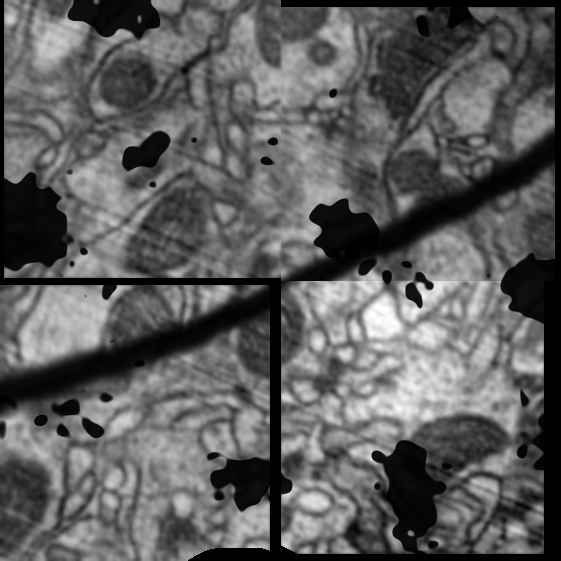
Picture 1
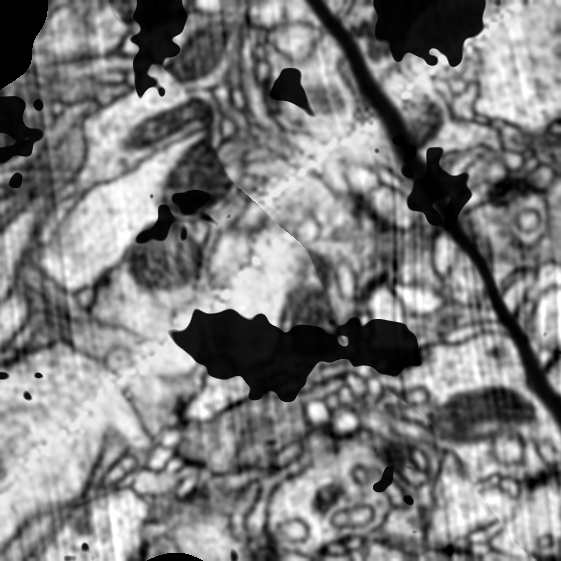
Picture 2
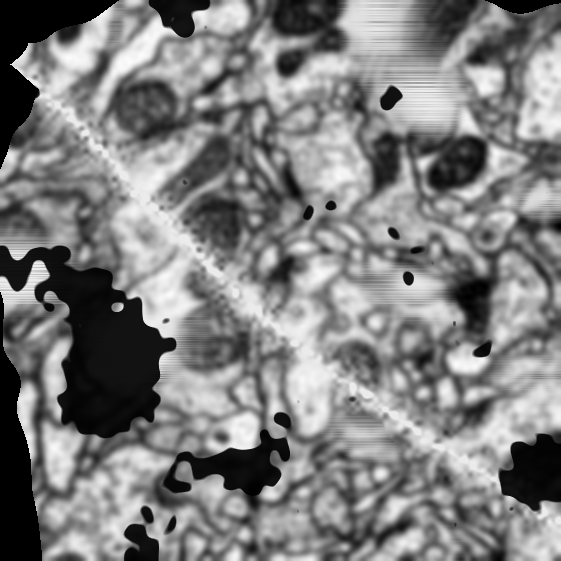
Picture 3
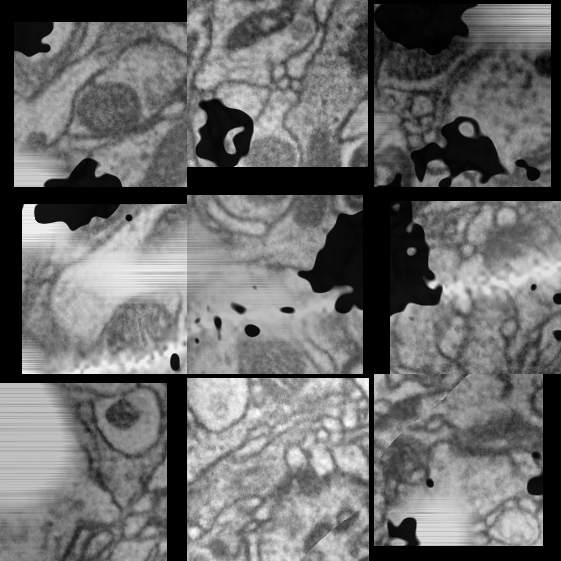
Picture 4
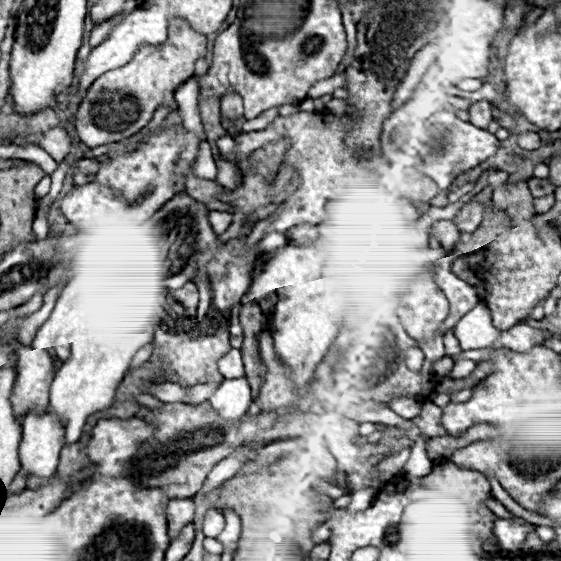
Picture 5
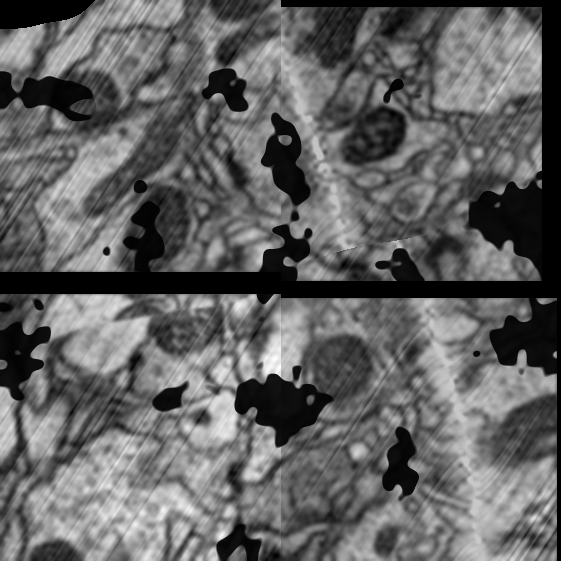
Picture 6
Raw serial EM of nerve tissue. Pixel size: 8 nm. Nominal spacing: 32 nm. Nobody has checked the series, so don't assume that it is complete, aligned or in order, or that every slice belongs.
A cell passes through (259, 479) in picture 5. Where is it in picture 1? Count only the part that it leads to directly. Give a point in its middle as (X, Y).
(174, 458)

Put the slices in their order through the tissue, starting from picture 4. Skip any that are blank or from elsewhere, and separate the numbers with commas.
4, 2, 6, 3, 1, 5

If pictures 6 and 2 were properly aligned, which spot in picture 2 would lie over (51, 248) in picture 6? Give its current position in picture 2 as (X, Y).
(90, 168)

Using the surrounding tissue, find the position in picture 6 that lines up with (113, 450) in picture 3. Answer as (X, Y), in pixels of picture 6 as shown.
(93, 435)

